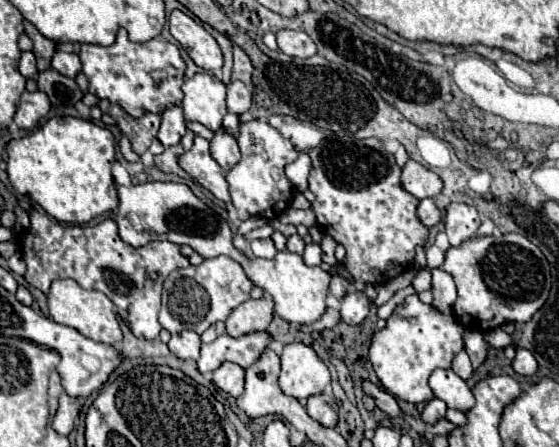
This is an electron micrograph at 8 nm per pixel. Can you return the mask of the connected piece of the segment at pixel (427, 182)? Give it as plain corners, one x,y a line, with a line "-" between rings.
411,159
403,167
401,183
403,183
403,189
409,191
411,195
415,195
417,199
437,197
443,189
443,181
437,173
433,173
425,165
421,165
417,161
411,161

